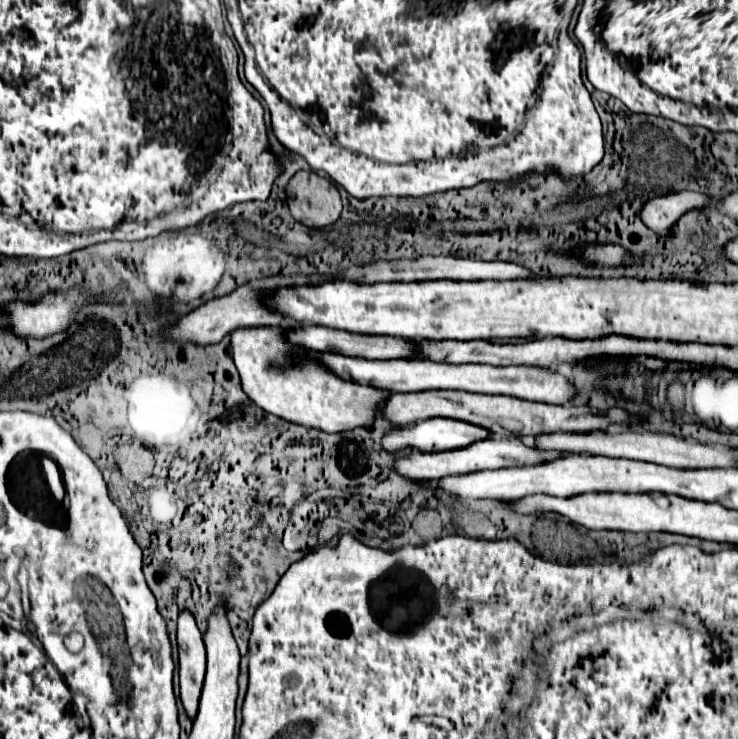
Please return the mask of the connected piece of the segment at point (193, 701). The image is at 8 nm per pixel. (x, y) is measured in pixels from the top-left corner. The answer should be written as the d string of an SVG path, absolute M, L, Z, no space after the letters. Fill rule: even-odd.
M184 610L178 618L178 652L180 652L180 700L190 720L198 714L198 700L206 672L206 650L194 616Z

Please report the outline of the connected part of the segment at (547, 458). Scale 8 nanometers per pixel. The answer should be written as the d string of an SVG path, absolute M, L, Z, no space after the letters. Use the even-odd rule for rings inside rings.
M510 436L510 438L486 438L480 442L474 442L466 448L450 450L450 452L432 452L432 454L422 454L422 452L412 452L410 456L404 456L396 462L396 470L408 478L416 480L430 480L430 478L446 478L450 474L470 474L472 470L498 470L506 466L530 466L530 464L542 464L542 462L552 462L556 460L554 456L526 446L520 438Z

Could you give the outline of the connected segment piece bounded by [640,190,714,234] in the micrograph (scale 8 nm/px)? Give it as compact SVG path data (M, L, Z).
M680 190L680 192L670 192L658 198L652 198L650 202L646 202L646 206L640 208L642 214L642 222L658 232L658 234L670 234L670 230L674 228L674 224L678 222L678 218L692 210L692 208L712 208L714 200L706 194L700 192L692 192L692 190Z

